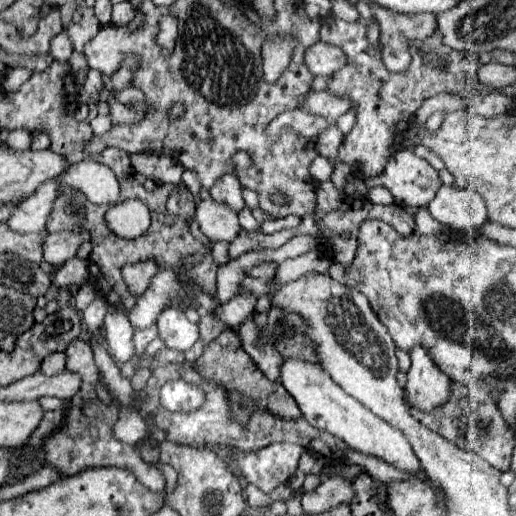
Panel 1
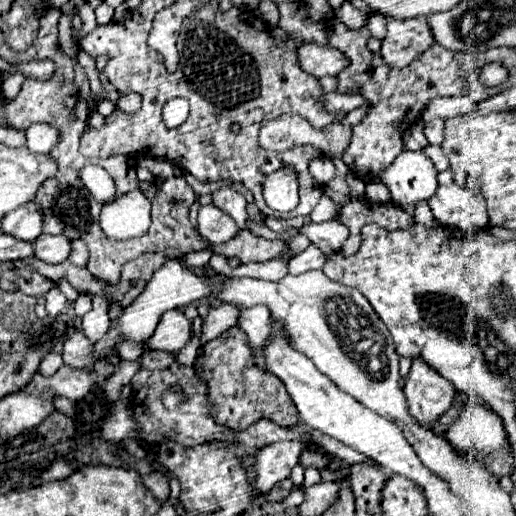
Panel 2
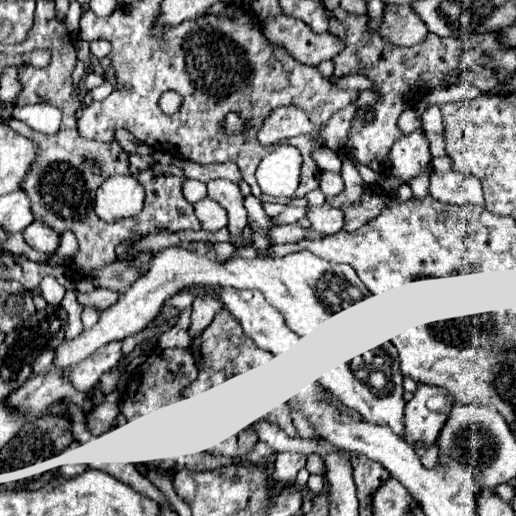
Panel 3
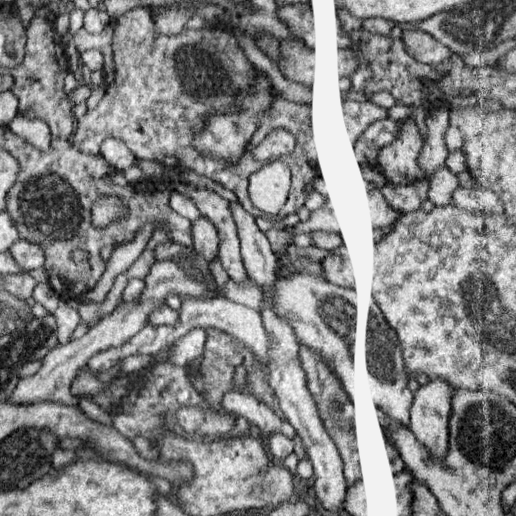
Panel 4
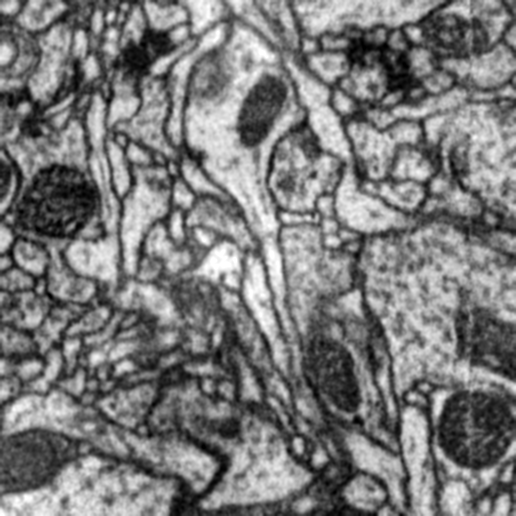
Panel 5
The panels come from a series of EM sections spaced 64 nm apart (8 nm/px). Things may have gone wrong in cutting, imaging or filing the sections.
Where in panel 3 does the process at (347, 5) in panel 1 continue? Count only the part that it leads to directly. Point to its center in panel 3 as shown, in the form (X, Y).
(352, 4)

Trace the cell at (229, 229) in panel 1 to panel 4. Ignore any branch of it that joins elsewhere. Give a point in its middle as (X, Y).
(205, 235)

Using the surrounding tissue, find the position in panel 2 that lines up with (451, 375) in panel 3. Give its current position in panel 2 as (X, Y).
(447, 362)

